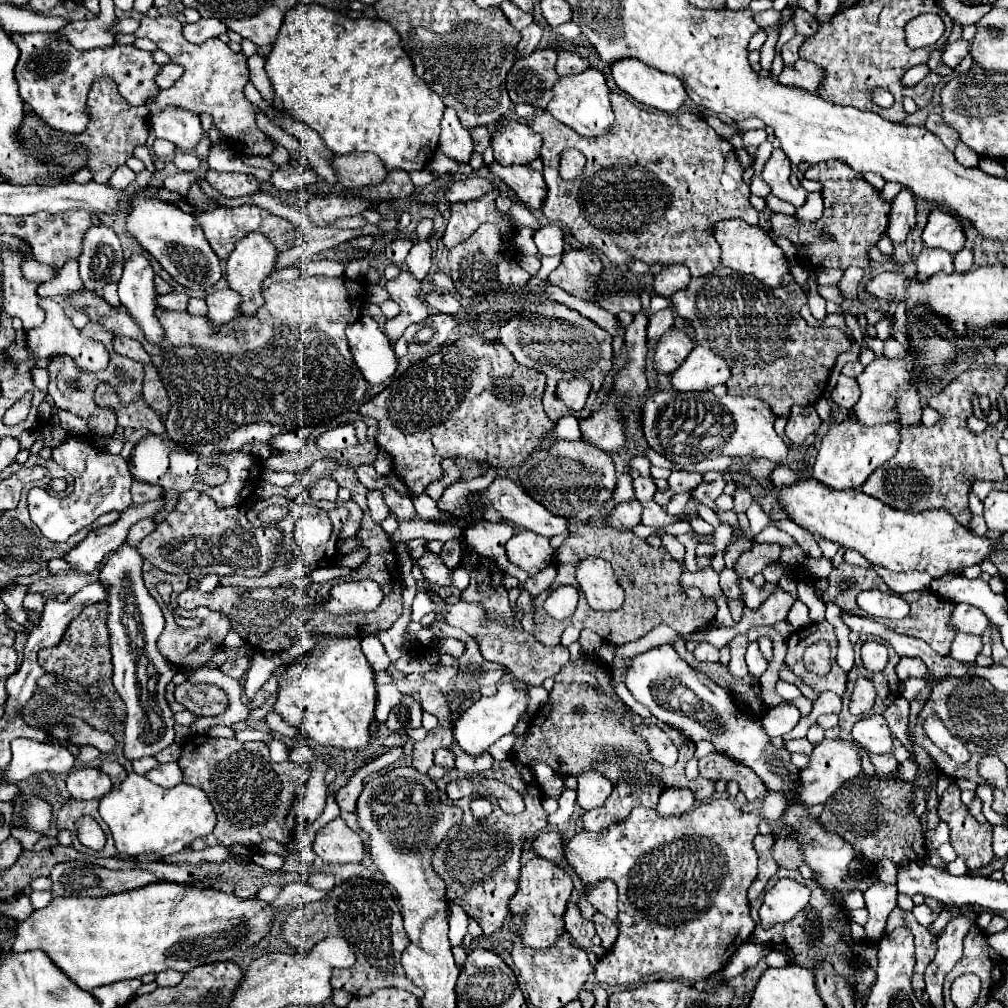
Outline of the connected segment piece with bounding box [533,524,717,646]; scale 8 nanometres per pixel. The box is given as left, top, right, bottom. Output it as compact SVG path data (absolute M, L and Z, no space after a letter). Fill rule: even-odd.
M581 524L573 528L573 532L563 540L563 544L555 550L555 560L557 560L557 578L551 586L551 590L545 590L535 598L535 632L533 636L545 644L545 646L557 646L561 644L561 634L567 626L575 626L579 630L589 628L595 634L599 634L603 640L619 646L633 642L653 630L659 624L667 624L675 628L681 634L697 632L705 626L709 626L717 614L717 604L715 598L703 596L699 600L691 600L685 592L681 592L679 586L679 576L683 572L681 562L677 562L665 548L653 548L645 540L639 540L633 536L631 530L613 530L609 526L595 526L595 524ZM587 556L599 556L607 560L613 566L617 582L621 580L621 588L625 590L625 602L621 610L615 612L597 612L593 610L587 602L585 596L579 590L579 604L577 610L565 618L565 620L555 620L547 614L543 608L543 600L559 586L571 584L577 586L575 580L575 564L579 564ZM573 564L573 566L571 566ZM571 566L571 568L569 568Z

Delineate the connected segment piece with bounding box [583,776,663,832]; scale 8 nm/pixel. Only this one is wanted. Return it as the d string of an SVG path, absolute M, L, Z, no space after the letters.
M655 776L641 786L629 786L627 782L617 782L605 806L597 810L587 810L583 814L583 828L591 832L599 832L605 826L625 818L635 806L655 808L661 792L663 792L663 786L657 782Z

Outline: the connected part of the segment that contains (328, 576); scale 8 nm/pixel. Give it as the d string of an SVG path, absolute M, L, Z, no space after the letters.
M329 566L329 568L317 568L310 574L313 583L325 583L335 578L343 578L347 576L351 570L349 568L341 568L341 566Z

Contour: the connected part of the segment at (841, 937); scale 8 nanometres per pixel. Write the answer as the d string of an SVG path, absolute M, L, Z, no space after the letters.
M779 868L777 874L769 880L767 888L771 888L779 878L783 876L789 876L789 878L795 878L803 884L809 886L811 890L811 898L809 898L809 904L801 910L801 914L797 914L793 920L789 922L781 922L781 924L775 924L771 926L769 930L763 928L761 920L759 920L759 906L761 902L759 900L753 900L751 902L751 916L753 920L757 922L755 926L755 932L751 936L751 942L771 942L775 950L781 950L781 952L789 952L789 960L793 964L799 964L799 966L805 966L805 968L813 968L819 960L825 960L829 964L833 964L833 968L837 970L839 976L843 976L853 988L855 988L855 996L863 996L863 992L875 982L877 978L877 948L873 946L857 946L851 936L849 936L849 918L847 914L841 914L839 918L835 918L835 914L839 914L839 910L833 906L833 902L825 896L823 888L813 882L813 880L805 880L799 870L787 870L787 868Z

